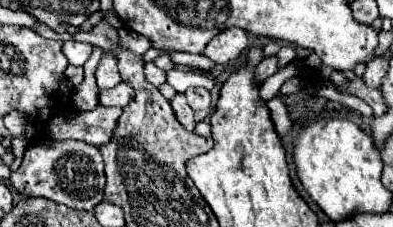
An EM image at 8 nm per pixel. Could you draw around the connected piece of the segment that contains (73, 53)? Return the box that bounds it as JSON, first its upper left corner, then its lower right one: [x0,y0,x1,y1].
[62,40,94,66]

